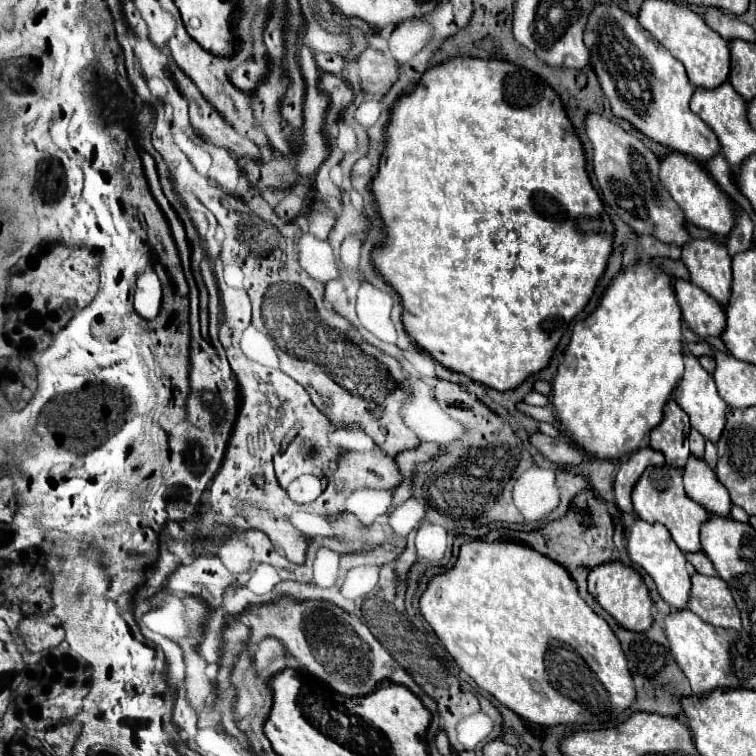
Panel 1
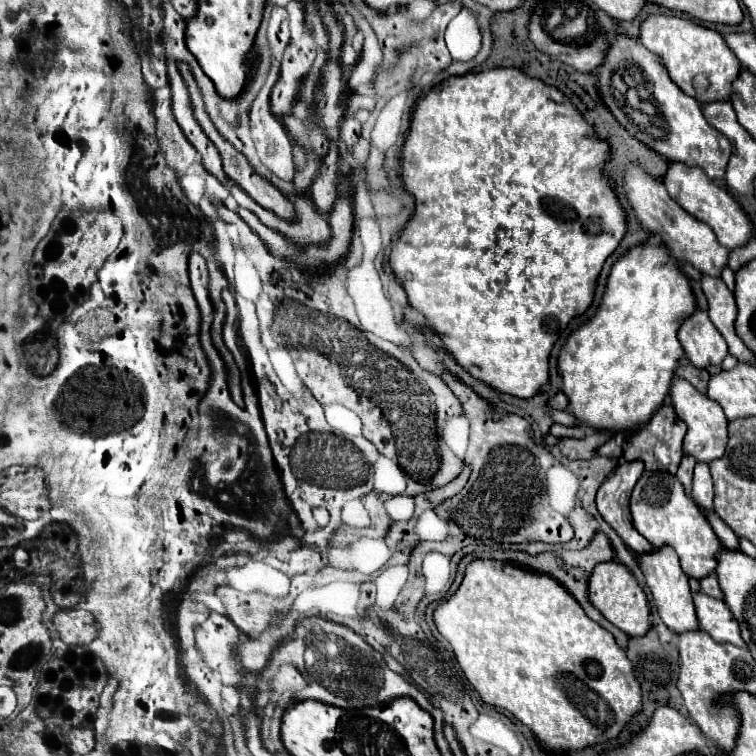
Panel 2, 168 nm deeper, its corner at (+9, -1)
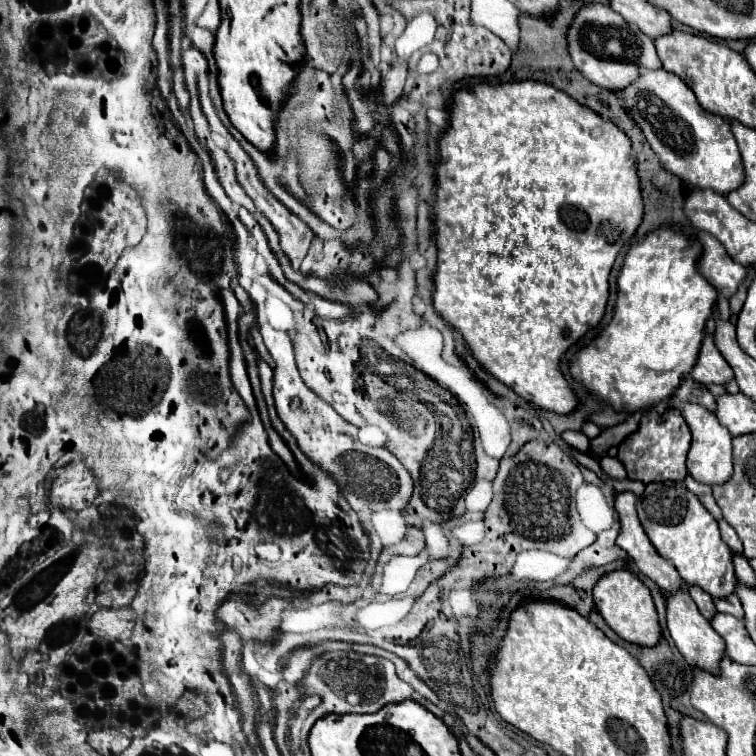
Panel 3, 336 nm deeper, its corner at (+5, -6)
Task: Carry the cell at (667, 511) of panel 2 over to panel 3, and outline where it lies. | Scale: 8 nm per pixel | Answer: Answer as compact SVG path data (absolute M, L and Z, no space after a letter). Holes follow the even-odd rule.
M654 482L648 484L638 498L638 518L660 556L670 558L682 580L690 586L700 586L712 598L730 596L736 588L732 566L732 550L722 542L718 522L684 486L684 482Z

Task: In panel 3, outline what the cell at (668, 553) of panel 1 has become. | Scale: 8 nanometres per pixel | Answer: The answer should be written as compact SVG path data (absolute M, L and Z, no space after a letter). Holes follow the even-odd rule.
M680 590L674 596L666 598L666 606L668 606L668 630L676 642L676 648L680 650L680 654L686 658L686 662L692 668L700 668L704 672L710 674L720 674L720 660L726 656L726 644L724 640L716 634L716 630L710 626L710 622L700 614L698 606L694 604L694 600L690 598L688 590Z

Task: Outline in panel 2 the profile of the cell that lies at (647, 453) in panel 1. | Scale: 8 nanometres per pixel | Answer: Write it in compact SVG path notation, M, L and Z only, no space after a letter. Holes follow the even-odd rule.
M622 461L614 473L610 477L606 477L606 481L600 485L598 495L596 495L596 507L600 511L600 515L604 517L604 521L608 521L614 531L620 535L620 539L634 551L634 553L642 553L642 551L650 551L650 543L646 541L646 537L642 537L642 533L632 525L632 517L630 517L630 509L628 509L628 499L630 493L636 485L636 481L640 479L644 471L644 463L642 461Z

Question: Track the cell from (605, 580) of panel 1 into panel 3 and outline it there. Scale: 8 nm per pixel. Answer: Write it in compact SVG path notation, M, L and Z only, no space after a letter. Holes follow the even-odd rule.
M616 570L598 580L594 586L594 602L602 618L608 622L608 626L622 636L628 642L640 644L640 646L654 646L658 644L662 636L662 628L658 622L658 612L654 606L654 600L650 596L650 590L640 582L636 574L630 570Z

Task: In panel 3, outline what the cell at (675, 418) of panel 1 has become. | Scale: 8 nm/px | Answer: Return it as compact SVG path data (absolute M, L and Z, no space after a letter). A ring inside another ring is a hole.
M648 410L640 420L640 428L630 434L618 446L618 460L624 464L630 480L640 480L642 484L650 482L666 482L666 480L684 480L688 476L686 470L686 454L690 448L690 428L686 426L680 410L656 412Z

